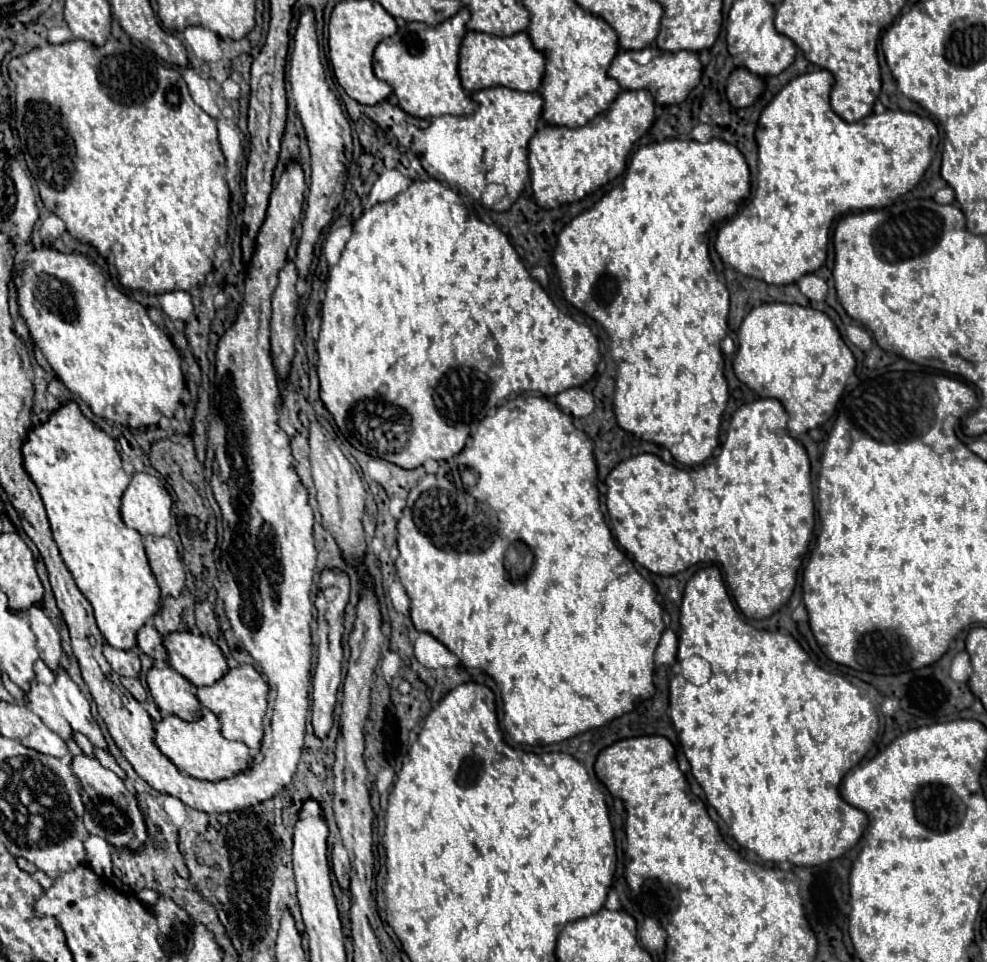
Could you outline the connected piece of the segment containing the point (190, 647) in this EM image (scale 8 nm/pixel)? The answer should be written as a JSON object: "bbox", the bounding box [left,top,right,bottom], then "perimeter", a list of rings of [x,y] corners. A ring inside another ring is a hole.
{"bbox":[163,632,229,686],"perimeter":[[[173,632],[163,640],[169,664],[193,686],[211,686],[229,670],[221,648],[209,636],[191,632]]]}

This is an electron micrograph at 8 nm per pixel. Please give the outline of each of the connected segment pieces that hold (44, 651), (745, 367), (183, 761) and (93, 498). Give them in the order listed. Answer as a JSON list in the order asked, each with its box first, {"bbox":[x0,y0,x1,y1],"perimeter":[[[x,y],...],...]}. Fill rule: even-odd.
[{"bbox":[25,606,63,672],"perimeter":[[[39,606],[29,608],[25,612],[25,616],[29,618],[31,630],[37,636],[37,650],[39,650],[41,660],[49,666],[51,672],[55,672],[59,668],[59,660],[61,660],[61,654],[63,654],[59,632],[55,630],[53,622],[43,614],[43,610]]]},{"bbox":[733,302,855,438],"perimeter":[[[767,302],[767,304],[753,308],[745,316],[737,332],[737,338],[739,338],[739,348],[737,348],[735,362],[733,362],[737,378],[745,382],[751,390],[755,390],[759,396],[781,400],[781,404],[785,406],[789,414],[787,428],[793,438],[821,426],[823,422],[831,418],[845,390],[847,378],[855,370],[855,356],[849,350],[849,346],[843,342],[837,326],[827,314],[807,308],[807,306],[799,306],[799,304]]]},{"bbox":[155,708,251,780],"perimeter":[[[205,708],[205,714],[201,722],[185,722],[177,716],[167,716],[161,720],[161,724],[155,726],[155,742],[159,750],[183,772],[191,774],[199,780],[225,780],[231,778],[251,766],[251,754],[249,748],[243,742],[233,742],[221,736],[221,724],[219,718]]]},{"bbox":[23,402,161,650],"perimeter":[[[67,402],[51,414],[49,422],[41,424],[29,434],[27,442],[23,444],[23,458],[25,470],[33,478],[43,498],[61,558],[73,574],[77,588],[91,602],[101,634],[105,636],[107,644],[117,650],[135,648],[139,628],[159,612],[161,590],[157,586],[155,574],[149,568],[141,534],[133,528],[127,528],[119,514],[121,496],[129,486],[131,476],[127,476],[123,470],[115,440],[89,422],[75,402]]]}]

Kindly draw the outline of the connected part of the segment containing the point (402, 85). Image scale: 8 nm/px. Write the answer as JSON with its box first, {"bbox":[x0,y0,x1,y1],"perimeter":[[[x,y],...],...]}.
{"bbox":[375,8,479,118],"perimeter":[[[461,8],[453,18],[429,26],[409,22],[395,36],[383,40],[375,50],[375,76],[389,82],[399,98],[399,106],[417,118],[437,118],[443,114],[473,114],[479,104],[463,90],[459,80],[459,46],[471,18],[469,8]]]}

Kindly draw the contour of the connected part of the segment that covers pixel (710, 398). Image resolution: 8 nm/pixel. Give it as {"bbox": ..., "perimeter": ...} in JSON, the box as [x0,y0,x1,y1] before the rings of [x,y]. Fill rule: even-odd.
{"bbox":[553,140,751,466],"perimeter":[[[663,140],[663,142],[653,142],[647,146],[641,146],[633,156],[627,166],[627,174],[623,176],[623,182],[615,186],[611,192],[607,192],[593,208],[581,212],[575,216],[559,234],[557,248],[553,254],[553,264],[557,268],[559,280],[563,294],[567,302],[577,306],[579,310],[587,312],[591,318],[601,322],[605,330],[611,336],[611,354],[617,362],[627,362],[633,368],[617,368],[617,386],[615,386],[615,416],[617,422],[623,430],[633,432],[635,436],[663,444],[669,448],[673,458],[685,466],[697,466],[705,462],[713,450],[719,444],[719,426],[721,426],[721,414],[727,406],[729,390],[727,390],[727,380],[723,376],[723,356],[721,356],[721,340],[727,336],[727,314],[729,314],[729,292],[727,286],[719,280],[713,262],[709,258],[709,232],[713,230],[715,224],[719,224],[725,218],[731,218],[741,202],[749,196],[751,192],[751,174],[749,166],[745,162],[745,156],[733,146],[727,144],[725,140],[709,140],[705,144],[695,142],[695,140]]]}

